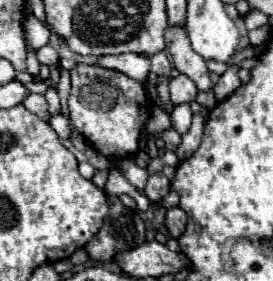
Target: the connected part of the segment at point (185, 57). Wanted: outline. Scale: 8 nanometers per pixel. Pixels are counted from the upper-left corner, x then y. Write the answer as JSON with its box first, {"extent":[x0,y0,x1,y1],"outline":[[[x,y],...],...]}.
{"extent":[165,26,213,90],"outline":[[[167,26],[165,30],[165,44],[167,50],[173,58],[173,66],[189,76],[199,90],[211,90],[213,84],[209,80],[209,70],[205,60],[201,60],[201,56],[197,56],[197,52],[193,52],[187,32],[183,26]]]}

